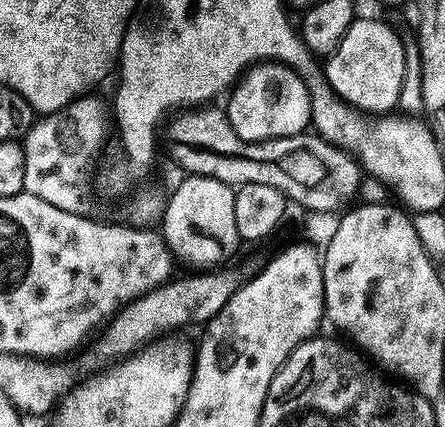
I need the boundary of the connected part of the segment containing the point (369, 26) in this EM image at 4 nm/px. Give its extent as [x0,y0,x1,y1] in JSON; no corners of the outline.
[326,17,407,116]

